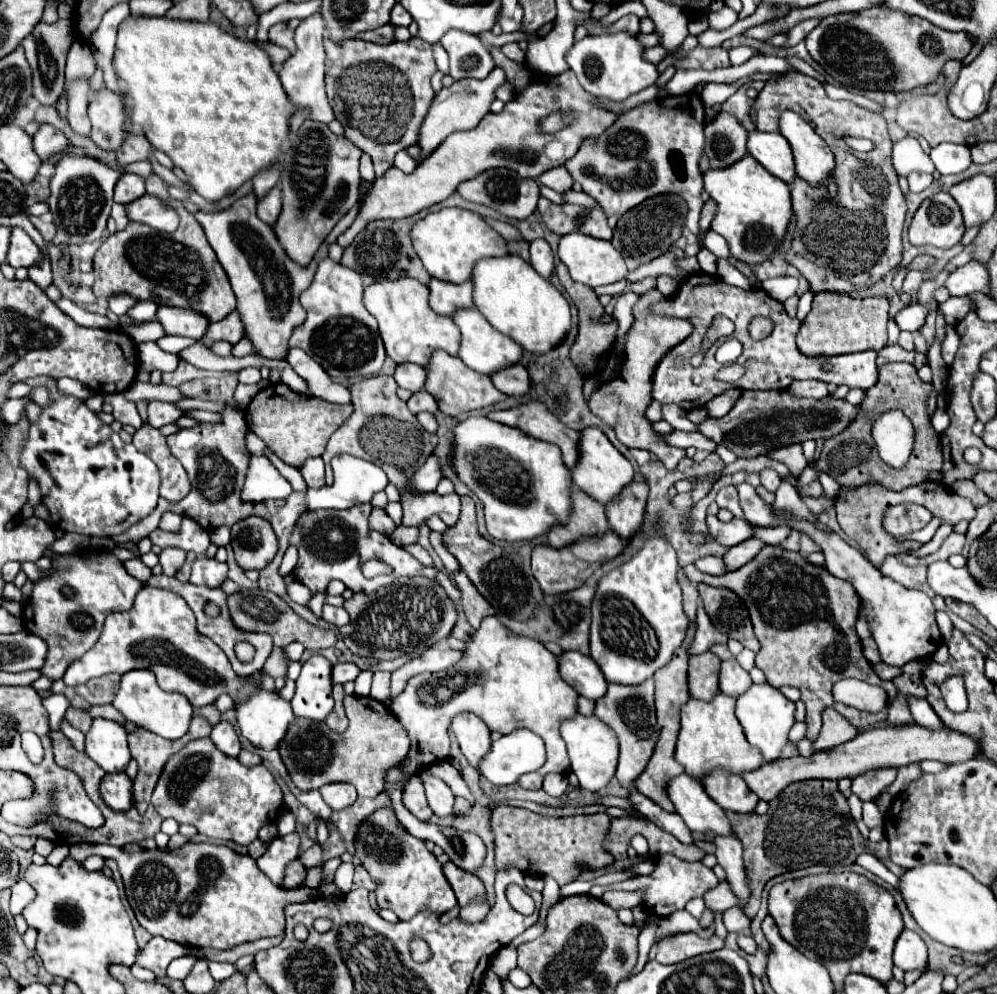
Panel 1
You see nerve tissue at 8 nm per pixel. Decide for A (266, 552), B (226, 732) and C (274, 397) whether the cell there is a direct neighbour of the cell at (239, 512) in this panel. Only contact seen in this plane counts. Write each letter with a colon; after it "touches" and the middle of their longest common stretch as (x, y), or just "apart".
A: touches (242, 519)
B: apart
C: touches (245, 420)

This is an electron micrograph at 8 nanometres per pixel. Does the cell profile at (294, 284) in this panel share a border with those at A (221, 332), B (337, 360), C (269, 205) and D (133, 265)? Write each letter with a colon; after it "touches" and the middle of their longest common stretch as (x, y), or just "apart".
A: touches (240, 322)
B: touches (301, 304)
C: touches (261, 219)
D: touches (218, 259)

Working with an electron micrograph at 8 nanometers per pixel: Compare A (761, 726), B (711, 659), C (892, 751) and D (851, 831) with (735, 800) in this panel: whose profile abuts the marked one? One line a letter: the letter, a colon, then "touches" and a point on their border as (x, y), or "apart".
A: apart
B: apart
C: touches (749, 787)
D: touches (739, 812)

